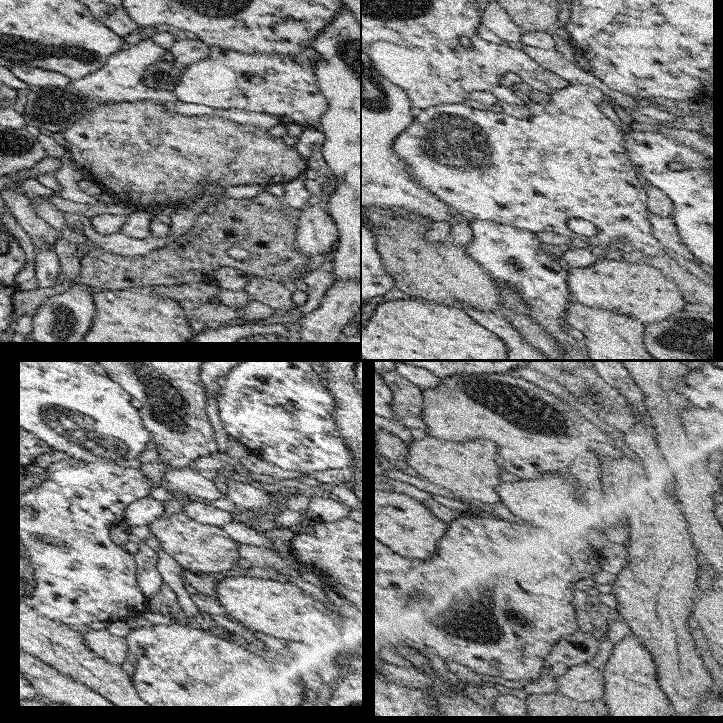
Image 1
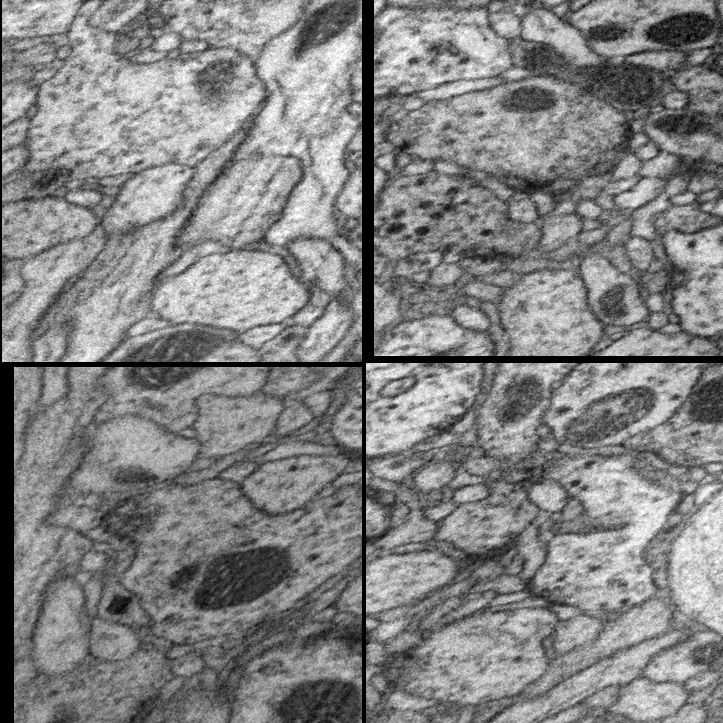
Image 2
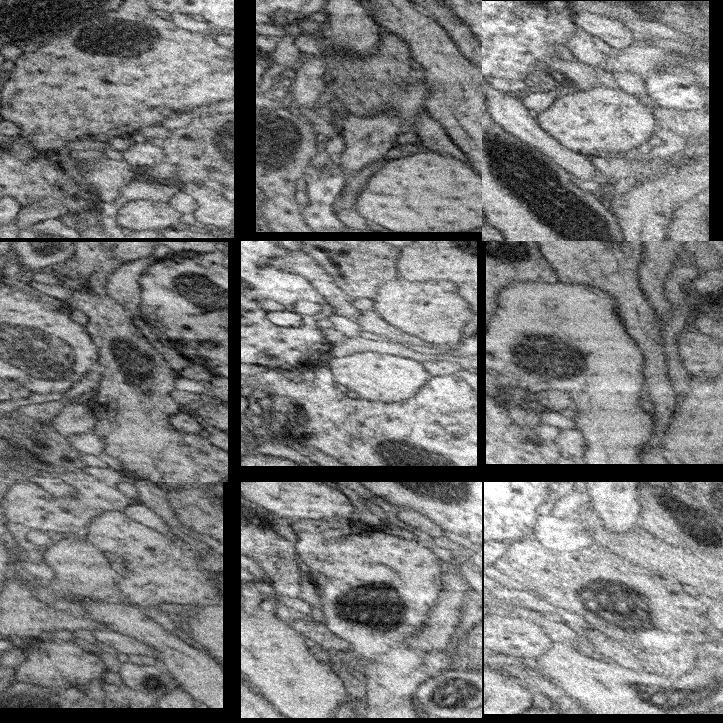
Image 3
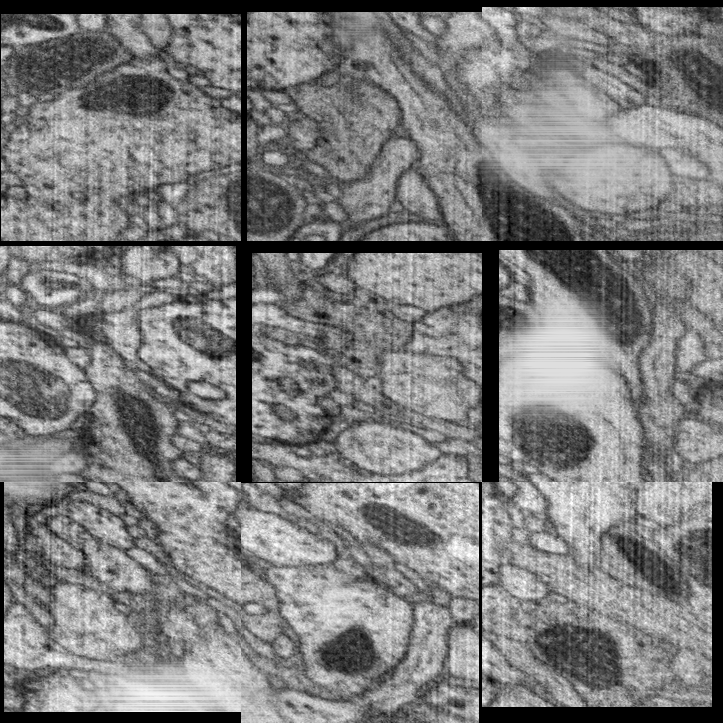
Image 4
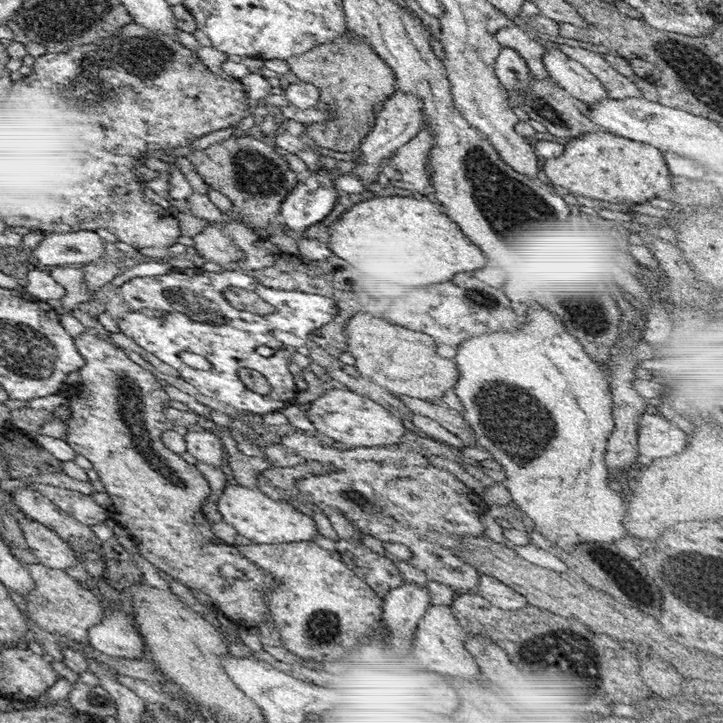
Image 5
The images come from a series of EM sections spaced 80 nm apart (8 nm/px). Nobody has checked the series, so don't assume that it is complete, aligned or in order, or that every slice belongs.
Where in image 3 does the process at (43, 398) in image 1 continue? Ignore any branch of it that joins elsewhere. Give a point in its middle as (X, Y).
(13, 332)

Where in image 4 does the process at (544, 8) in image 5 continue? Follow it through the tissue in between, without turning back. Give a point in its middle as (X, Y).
(565, 27)

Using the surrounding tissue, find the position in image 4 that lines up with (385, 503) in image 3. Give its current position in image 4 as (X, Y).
(367, 557)

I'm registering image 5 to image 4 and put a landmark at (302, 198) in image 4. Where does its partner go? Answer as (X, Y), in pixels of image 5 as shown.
(296, 169)

